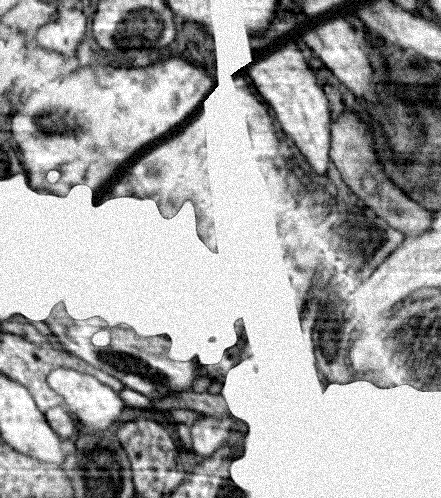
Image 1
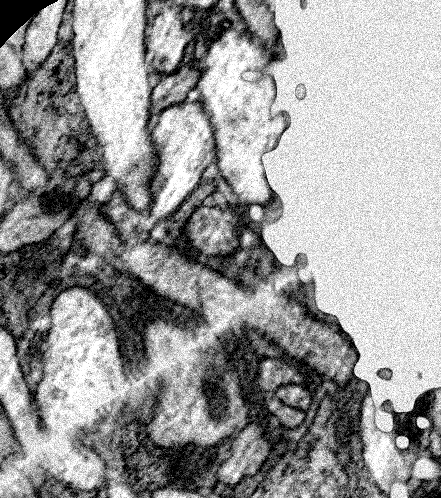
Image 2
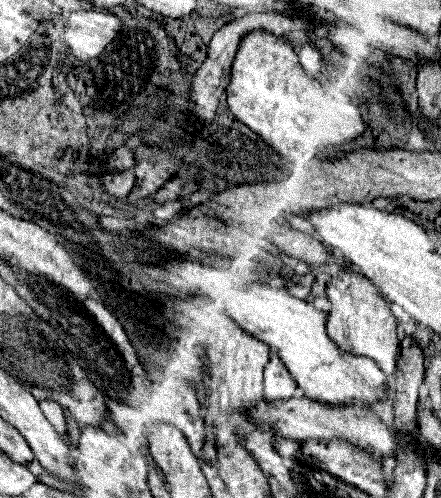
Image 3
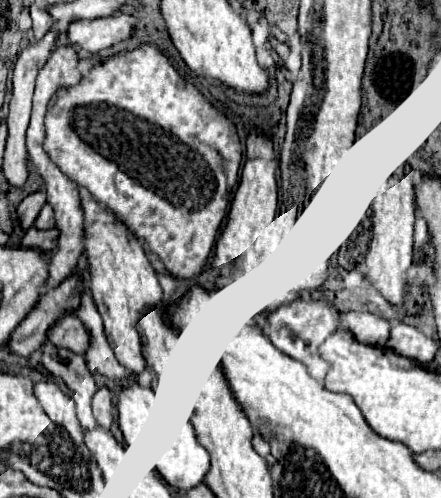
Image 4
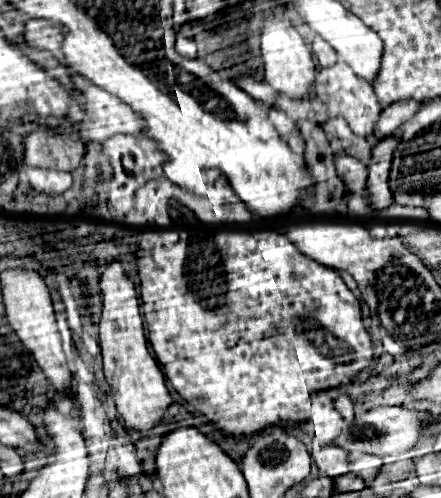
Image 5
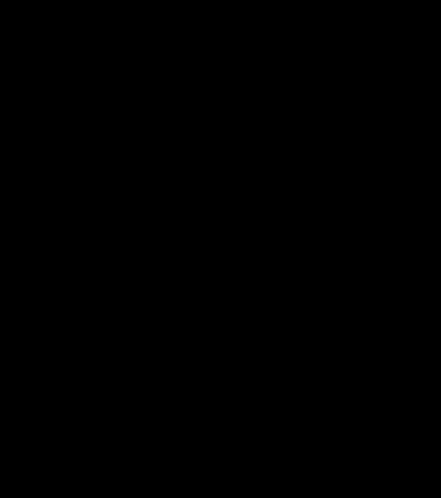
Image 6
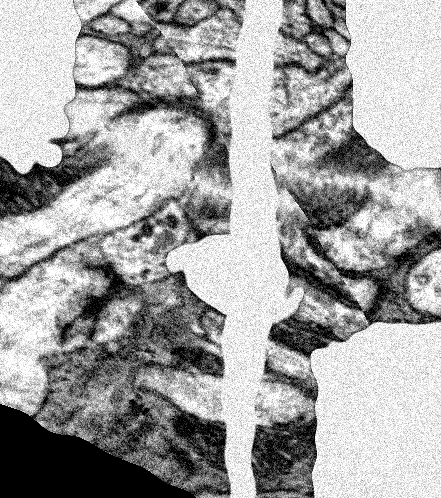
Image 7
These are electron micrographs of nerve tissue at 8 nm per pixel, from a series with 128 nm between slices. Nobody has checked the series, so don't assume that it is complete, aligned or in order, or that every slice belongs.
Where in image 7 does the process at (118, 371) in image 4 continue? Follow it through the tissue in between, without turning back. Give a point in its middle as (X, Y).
(162, 6)

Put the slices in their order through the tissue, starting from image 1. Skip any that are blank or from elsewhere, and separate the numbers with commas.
1, 5, 7, 4, 2, 3

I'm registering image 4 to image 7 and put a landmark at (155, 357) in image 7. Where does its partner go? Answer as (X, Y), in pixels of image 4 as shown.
(423, 283)

